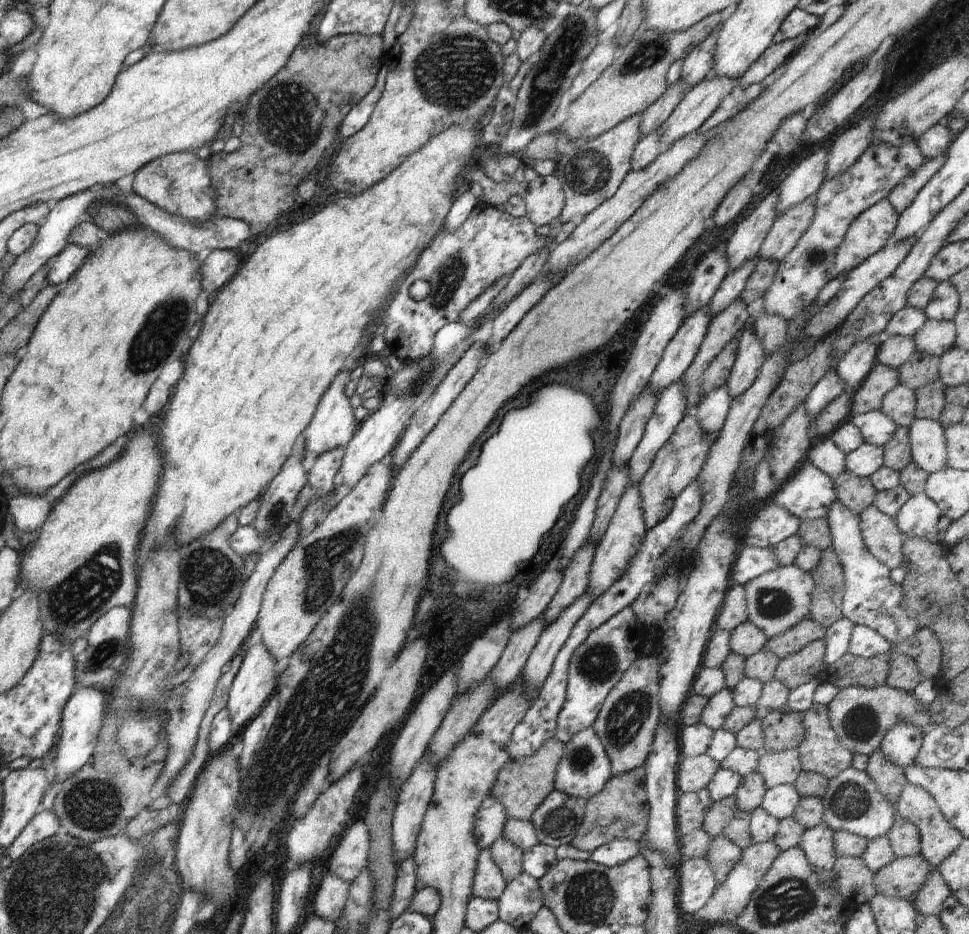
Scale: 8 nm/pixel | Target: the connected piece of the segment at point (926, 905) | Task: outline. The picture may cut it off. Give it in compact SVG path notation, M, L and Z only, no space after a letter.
M935 871L931 873L920 888L920 891L912 898L915 910L920 915L940 915L944 902L952 895L952 890Z

